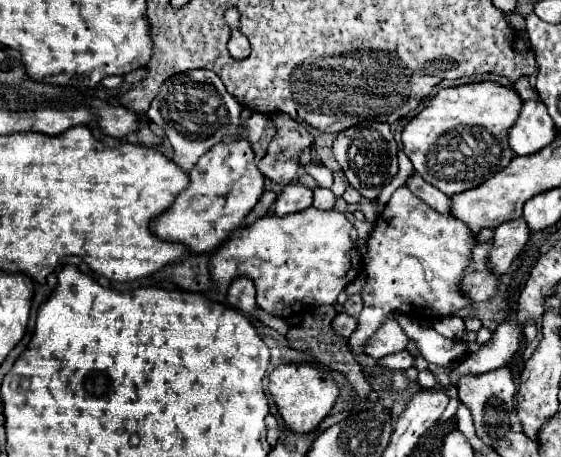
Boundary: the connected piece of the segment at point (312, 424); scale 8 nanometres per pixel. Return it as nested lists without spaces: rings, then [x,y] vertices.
[[[290,363],[276,367],[268,377],[268,389],[286,427],[290,427],[294,433],[310,433],[316,429],[318,423],[330,413],[338,397],[336,381],[308,363]]]

